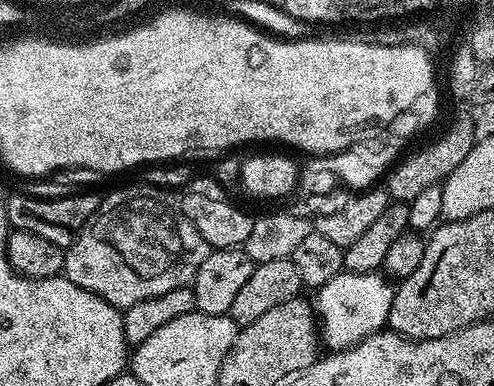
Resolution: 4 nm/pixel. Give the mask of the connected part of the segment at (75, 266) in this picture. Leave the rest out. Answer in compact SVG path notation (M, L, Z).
M140 185L127 187L124 191L115 191L112 195L103 195L93 217L81 229L73 245L66 248L63 257L63 275L73 281L73 285L81 285L81 289L89 289L97 297L109 301L109 305L126 309L137 305L137 301L149 301L161 297L161 293L169 293L171 289L188 286L194 280L197 269L201 269L201 261L205 261L208 245L193 229L193 225L183 216L174 202L166 199L160 188Z

